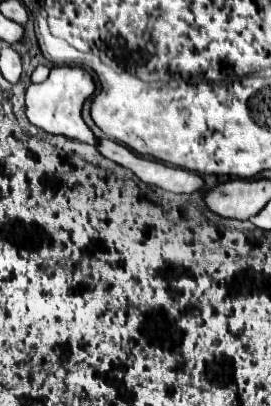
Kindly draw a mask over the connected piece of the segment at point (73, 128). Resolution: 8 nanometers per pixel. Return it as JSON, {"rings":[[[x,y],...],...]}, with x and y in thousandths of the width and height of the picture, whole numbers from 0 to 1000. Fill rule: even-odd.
{"rings":[[[210,160],[188,170],[181,190],[159,204],[122,204],[100,219],[100,293],[188,328],[188,333],[232,333],[255,342],[284,342],[306,352],[336,352],[358,357],[358,337],[343,333],[343,323],[321,313],[321,303],[299,288],[299,268],[306,254],[351,229],[351,200],[343,190],[306,170],[306,165],[277,165],[277,160]]]}

